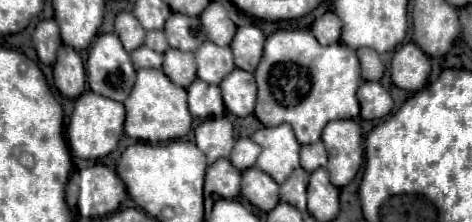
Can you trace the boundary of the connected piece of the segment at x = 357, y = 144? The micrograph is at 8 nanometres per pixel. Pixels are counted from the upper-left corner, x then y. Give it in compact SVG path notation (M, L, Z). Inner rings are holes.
M332 120L322 132L322 140L328 150L330 182L336 188L348 186L362 166L364 150L360 126L354 120Z

